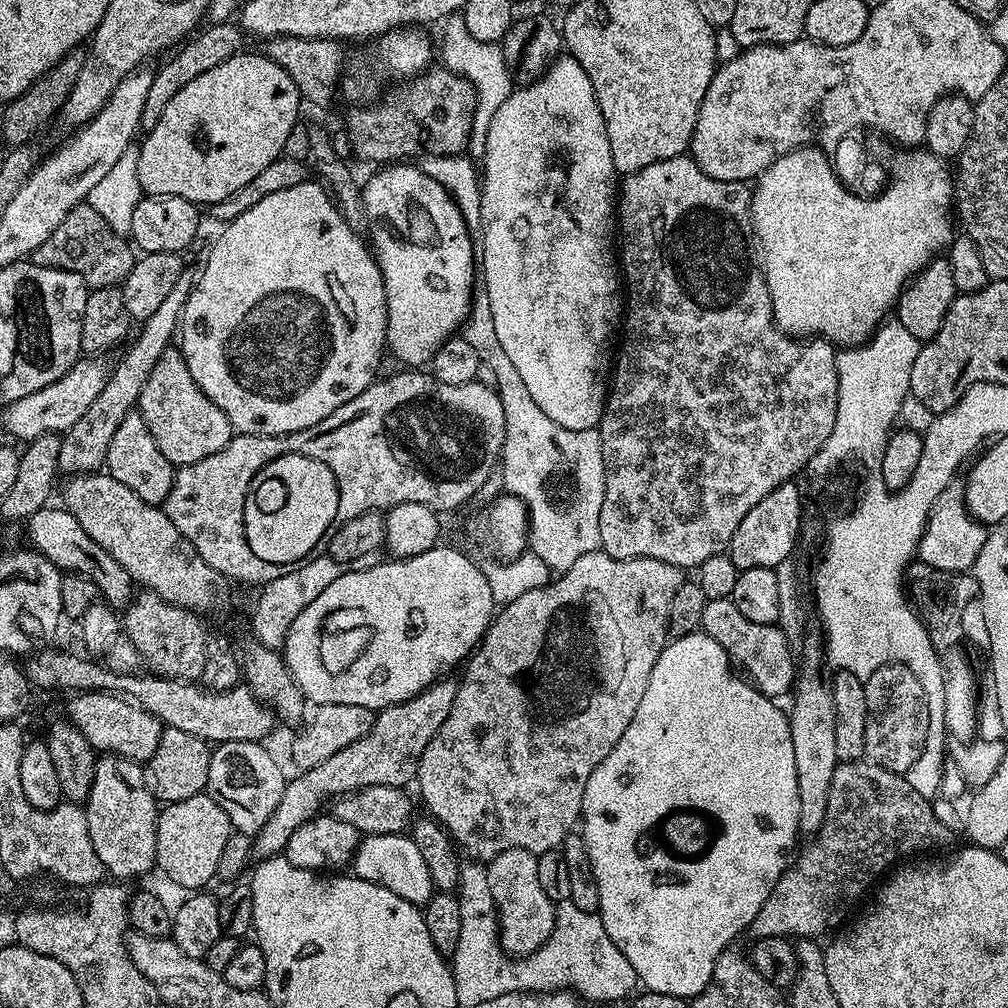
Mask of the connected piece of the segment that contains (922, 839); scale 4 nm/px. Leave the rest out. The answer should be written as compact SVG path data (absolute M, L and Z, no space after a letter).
M867 759L841 762L834 770L834 782L830 782L830 802L826 806L823 826L807 841L808 845L804 849L799 849L800 857L798 852L790 866L785 868L770 898L766 898L762 910L758 910L751 931L756 932L757 937L820 938L823 932L831 928L839 929L852 903L901 858L931 853L928 852L931 848L944 848L951 840L954 840L953 832L938 822L929 797L918 794L918 790L914 790L914 786L910 786L903 775L886 770Z

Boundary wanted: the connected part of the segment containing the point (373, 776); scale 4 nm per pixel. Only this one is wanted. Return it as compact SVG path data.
M441 678L414 698L379 709L375 713L371 730L358 738L358 742L350 742L346 750L338 750L338 754L326 758L326 762L318 766L297 771L297 776L285 783L282 798L278 806L274 806L274 814L270 814L266 823L259 825L257 832L260 833L252 840L253 857L281 855L286 842L290 842L290 834L294 834L298 826L321 815L323 808L320 807L329 803L328 796L349 796L351 792L370 786L404 788L408 783L411 785L416 779L418 762L422 762L422 754L426 746L430 746L430 738L438 734L438 726L442 726L450 714L456 685L455 679Z

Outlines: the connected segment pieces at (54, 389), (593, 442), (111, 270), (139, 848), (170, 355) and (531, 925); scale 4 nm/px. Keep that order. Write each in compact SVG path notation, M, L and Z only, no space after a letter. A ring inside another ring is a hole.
M81 358L77 360L74 367L69 372L62 374L58 382L50 386L42 386L34 394L26 394L18 402L8 405L3 409L4 428L13 436L13 441L31 442L39 436L51 436L53 434L63 434L68 431L86 410L90 410L90 405L94 403L94 398L102 394L102 386L106 386L109 365L104 365L100 358Z
M482 286L477 287L473 291L472 308L468 311L468 318L462 325L462 335L466 342L470 342L470 346L474 346L474 351L478 354L481 365L494 370L494 375L497 379L495 390L500 395L502 410L506 414L506 438L504 439L504 448L500 451L499 462L505 474L503 491L507 495L518 497L528 508L528 548L539 558L542 558L543 562L553 573L562 573L570 566L574 566L574 562L578 562L578 558L582 558L582 554L590 554L600 548L598 514L602 514L602 498L604 497L604 463L602 462L602 438L600 433L596 428L591 428L590 430L566 430L562 426L558 426L558 422L554 422L554 418L546 418L546 413L538 406L538 402L534 402L534 398L530 398L530 390L526 390L518 370L514 370L514 362L510 362L510 358L506 355L506 350L502 350L502 342L498 342L498 334L494 330L494 314L490 314L490 298L488 297L487 290Z
M86 202L74 206L74 210L62 218L62 226L58 226L58 230L54 230L54 234L50 234L50 238L46 238L46 242L42 242L42 246L38 246L30 257L31 263L38 266L77 272L89 289L123 285L137 259L133 245L121 233L114 231L106 218L102 218L102 214Z
M111 754L101 755L96 761L94 786L90 786L90 794L82 807L90 826L90 842L94 842L94 850L98 853L98 858L102 858L102 866L109 877L120 882L129 882L135 876L144 876L156 868L158 801L152 794L145 769L137 761Z
M176 346L164 351L150 378L146 378L138 411L142 422L146 422L146 430L150 430L154 442L158 442L158 450L162 450L174 466L202 462L202 458L218 454L234 435L232 423L218 406L214 406L214 402L210 402L210 398L206 398L206 394L202 394L198 382L194 382L190 374L190 366L186 366L184 356Z
M521 848L506 850L487 861L490 894L494 898L500 925L500 947L513 958L534 954L548 941L556 925L556 904L546 896L538 882L537 853Z

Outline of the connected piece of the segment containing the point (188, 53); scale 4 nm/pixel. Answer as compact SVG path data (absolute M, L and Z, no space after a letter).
M212 22L207 26L209 28L204 30L202 28L180 47L177 47L167 57L169 60L165 62L164 66L153 73L150 91L146 96L146 105L143 106L142 118L140 119L140 127L143 131L147 132L158 124L162 110L166 110L170 98L174 98L174 94L178 94L178 90L182 90L182 86L186 86L186 82L194 82L194 78L198 78L198 74L206 74L206 70L214 70L214 66L219 66L220 63L226 62L226 58L241 51L240 36L242 37L242 32L235 23Z

